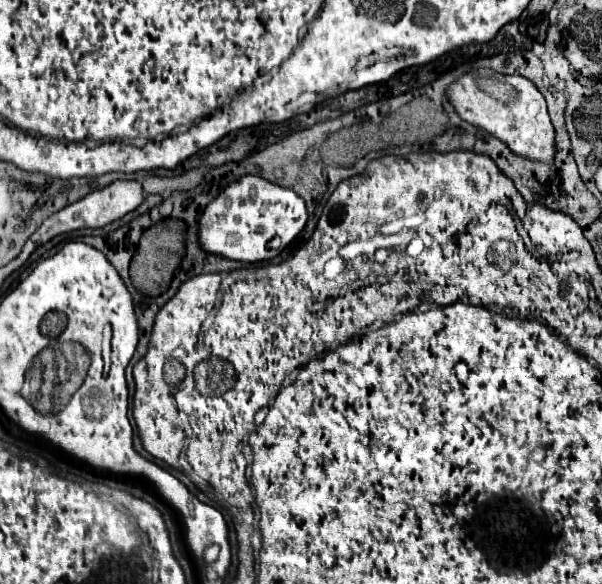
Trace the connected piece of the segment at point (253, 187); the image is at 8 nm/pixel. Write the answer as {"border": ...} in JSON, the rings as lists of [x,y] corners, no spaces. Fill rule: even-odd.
{"border":[[[242,176],[228,184],[204,210],[200,218],[200,244],[206,252],[222,254],[230,260],[270,260],[272,250],[284,250],[304,230],[306,222],[306,202],[294,190],[276,186],[260,176]]]}

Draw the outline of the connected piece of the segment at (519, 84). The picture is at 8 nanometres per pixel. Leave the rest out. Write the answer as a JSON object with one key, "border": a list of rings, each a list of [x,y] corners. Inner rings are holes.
{"border":[[[474,70],[448,88],[448,98],[466,122],[492,132],[514,154],[554,166],[556,130],[552,126],[546,100],[532,80],[516,74],[504,76],[494,70]]]}

